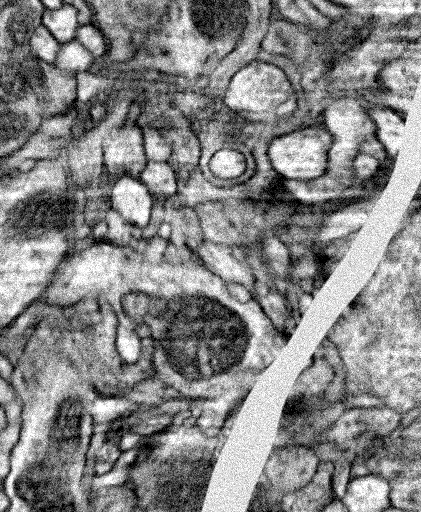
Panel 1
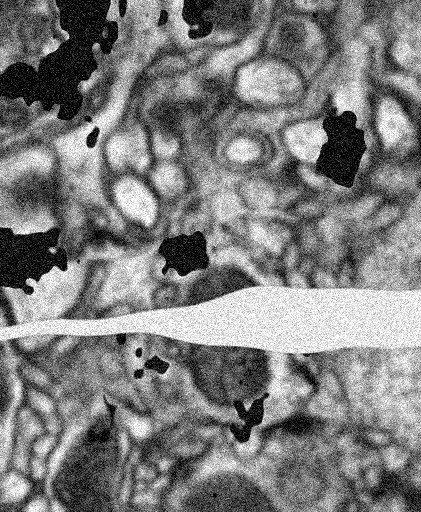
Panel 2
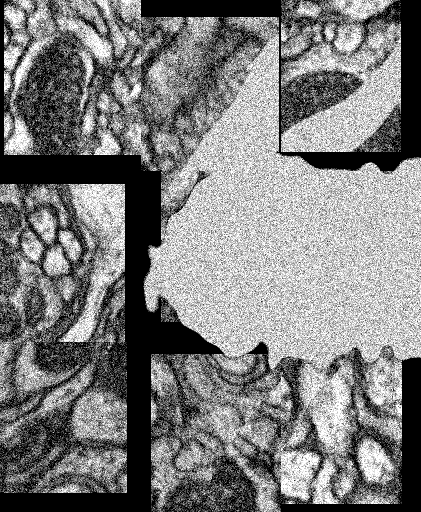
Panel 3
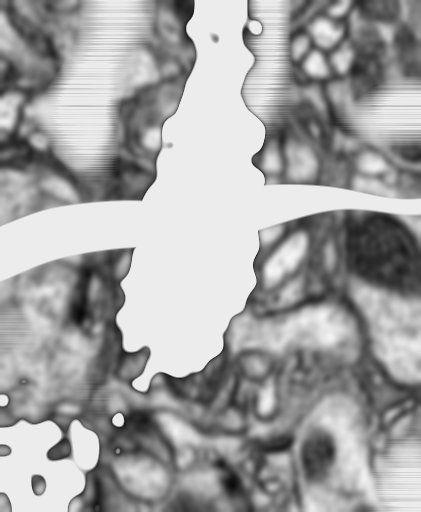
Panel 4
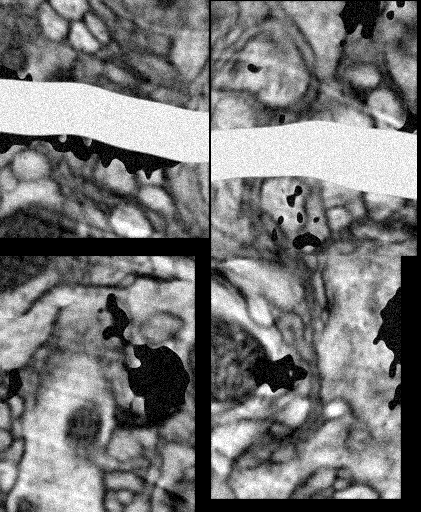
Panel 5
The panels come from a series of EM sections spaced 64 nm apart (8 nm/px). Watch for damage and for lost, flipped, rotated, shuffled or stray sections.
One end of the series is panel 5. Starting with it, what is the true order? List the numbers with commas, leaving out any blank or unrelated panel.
5, 4, 1, 2, 3

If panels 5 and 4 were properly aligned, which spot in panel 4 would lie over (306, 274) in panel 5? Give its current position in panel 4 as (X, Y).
(110, 270)

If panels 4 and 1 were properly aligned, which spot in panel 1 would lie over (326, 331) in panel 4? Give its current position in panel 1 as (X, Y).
(82, 271)

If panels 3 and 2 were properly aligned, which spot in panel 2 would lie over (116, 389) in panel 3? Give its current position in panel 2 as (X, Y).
(283, 62)

